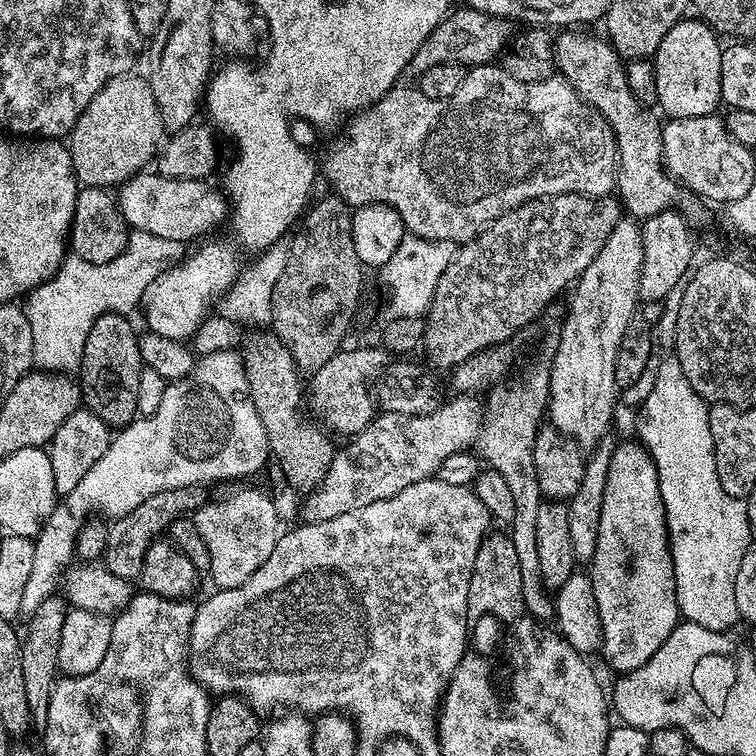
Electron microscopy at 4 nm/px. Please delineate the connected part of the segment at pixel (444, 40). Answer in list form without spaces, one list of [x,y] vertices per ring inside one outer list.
[[[467,6],[458,8],[445,16],[444,21],[430,34],[430,38],[426,38],[422,46],[418,46],[418,54],[414,54],[410,65],[413,73],[419,74],[430,70],[430,66],[443,64],[465,66],[491,64],[507,49],[510,43],[509,21],[501,20],[498,16],[488,16],[485,12],[479,12]]]

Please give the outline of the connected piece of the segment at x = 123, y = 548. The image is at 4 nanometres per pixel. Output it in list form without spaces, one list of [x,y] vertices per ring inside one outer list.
[[[203,487],[175,488],[146,498],[146,502],[142,502],[142,506],[134,506],[130,514],[115,517],[108,524],[106,550],[102,557],[103,567],[108,568],[110,574],[118,574],[118,578],[135,581],[142,570],[146,550],[150,550],[153,541],[163,537],[173,522],[195,513],[205,499],[206,492]]]

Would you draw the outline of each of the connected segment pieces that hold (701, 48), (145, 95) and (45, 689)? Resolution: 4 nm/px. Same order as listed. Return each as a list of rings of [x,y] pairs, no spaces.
[[[699,18],[679,20],[670,30],[670,34],[666,34],[666,38],[662,38],[662,46],[658,46],[654,63],[656,65],[656,81],[658,82],[656,104],[661,113],[665,112],[665,117],[677,120],[678,118],[710,116],[717,111],[716,107],[721,107],[722,44],[719,42],[721,43],[717,33],[713,32],[712,27]]]
[[[125,74],[112,78],[106,86],[98,92],[82,110],[78,122],[66,137],[68,153],[72,159],[72,169],[76,171],[76,179],[85,188],[115,189],[126,183],[131,176],[135,176],[147,169],[153,163],[154,157],[162,147],[166,133],[160,115],[158,102],[154,98],[154,90],[150,90],[147,79],[143,75]]]
[[[54,594],[34,610],[32,616],[27,617],[28,629],[22,632],[20,642],[20,653],[22,654],[22,687],[26,689],[26,703],[30,706],[30,718],[32,719],[31,727],[36,730],[43,730],[46,726],[46,718],[50,710],[50,694],[52,687],[57,682],[60,664],[58,663],[58,646],[62,646],[62,626],[66,622],[66,614],[70,611],[63,595]]]

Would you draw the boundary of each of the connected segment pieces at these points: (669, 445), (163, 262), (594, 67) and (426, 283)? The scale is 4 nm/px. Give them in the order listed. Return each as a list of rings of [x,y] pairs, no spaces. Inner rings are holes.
[[[694,267],[686,270],[670,294],[662,301],[664,308],[660,317],[654,320],[654,344],[657,349],[668,352],[654,364],[656,377],[652,380],[652,389],[644,396],[640,404],[640,417],[636,420],[636,432],[639,443],[644,445],[658,472],[658,486],[662,494],[662,506],[666,514],[668,527],[668,545],[672,550],[674,578],[676,579],[676,601],[680,615],[687,623],[706,626],[706,630],[728,632],[738,624],[738,601],[734,599],[734,577],[738,575],[738,566],[746,550],[753,543],[754,534],[748,521],[748,506],[741,497],[726,494],[722,482],[718,482],[718,466],[714,462],[714,438],[710,434],[709,403],[703,400],[690,386],[682,370],[682,362],[676,357],[676,327],[678,326],[678,306],[682,306],[682,294],[694,278]]]
[[[129,231],[128,244],[118,258],[95,264],[68,254],[60,269],[46,282],[32,289],[22,307],[30,322],[30,338],[34,338],[32,362],[46,372],[72,374],[79,369],[86,350],[86,334],[102,314],[131,313],[131,308],[143,301],[146,286],[166,270],[180,263],[186,255],[185,242],[158,238],[158,234]]]
[[[564,30],[559,37],[554,40],[556,50],[556,72],[564,77],[564,81],[579,94],[584,101],[590,105],[606,122],[612,127],[612,133],[616,139],[616,187],[615,191],[620,192],[618,195],[619,203],[623,211],[629,217],[643,222],[648,217],[667,212],[673,207],[676,200],[677,181],[668,175],[663,163],[664,155],[662,154],[662,134],[660,133],[661,121],[656,121],[657,113],[651,107],[645,106],[630,94],[630,86],[626,82],[625,61],[621,60],[617,52],[608,43],[607,39],[596,36],[587,36],[584,30]]]
[[[405,234],[402,242],[398,242],[398,250],[394,250],[394,258],[378,269],[378,276],[388,287],[389,317],[419,316],[427,313],[430,302],[434,298],[434,289],[438,286],[438,278],[446,271],[446,266],[454,258],[457,245],[441,240],[426,240],[421,236]]]

